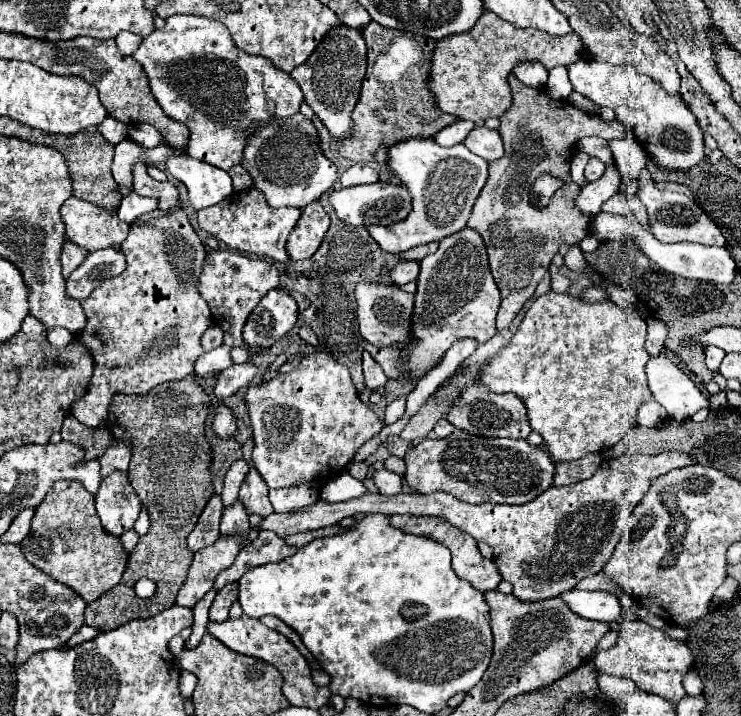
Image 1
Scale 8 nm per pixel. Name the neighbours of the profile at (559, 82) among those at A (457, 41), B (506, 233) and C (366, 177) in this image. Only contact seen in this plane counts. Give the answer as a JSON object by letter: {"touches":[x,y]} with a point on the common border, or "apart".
{"A":{"touches":[558,65]},"B":{"touches":[552,96]},"C":"apart"}

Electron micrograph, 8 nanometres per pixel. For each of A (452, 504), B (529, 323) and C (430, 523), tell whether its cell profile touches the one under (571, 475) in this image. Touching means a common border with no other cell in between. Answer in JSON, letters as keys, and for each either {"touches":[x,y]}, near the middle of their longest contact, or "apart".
{"A":{"touches":[582,480]},"B":{"touches":[579,457]},"C":"apart"}

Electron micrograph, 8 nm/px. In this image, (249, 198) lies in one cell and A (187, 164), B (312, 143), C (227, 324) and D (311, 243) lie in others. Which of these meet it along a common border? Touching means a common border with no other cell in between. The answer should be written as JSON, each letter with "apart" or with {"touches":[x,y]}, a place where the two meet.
{"A":{"touches":[216,203]},"B":{"touches":[269,205]},"C":{"touches":[247,253]},"D":{"touches":[290,234]}}

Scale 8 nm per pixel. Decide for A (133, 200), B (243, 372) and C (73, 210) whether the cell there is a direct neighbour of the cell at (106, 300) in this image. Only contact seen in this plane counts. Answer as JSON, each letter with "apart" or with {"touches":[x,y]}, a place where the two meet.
{"A":{"touches":[148,197]},"B":"apart","C":{"touches":[126,236]}}

